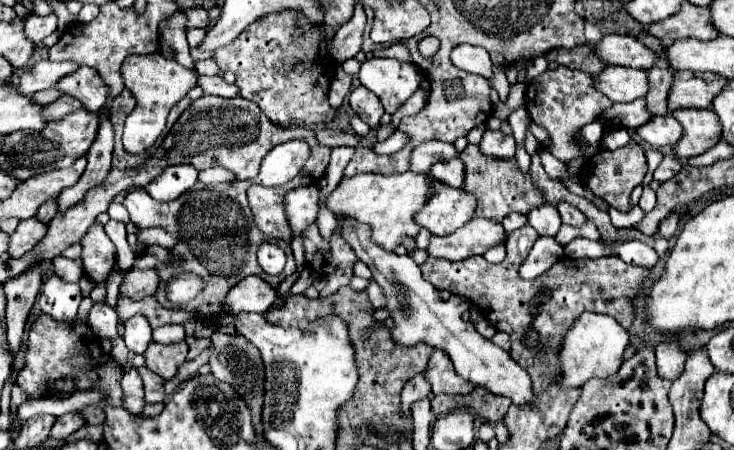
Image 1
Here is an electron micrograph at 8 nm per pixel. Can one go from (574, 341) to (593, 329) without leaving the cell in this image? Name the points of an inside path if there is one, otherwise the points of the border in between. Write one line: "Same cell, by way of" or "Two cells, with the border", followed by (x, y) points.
Same cell, by way of (584, 340)

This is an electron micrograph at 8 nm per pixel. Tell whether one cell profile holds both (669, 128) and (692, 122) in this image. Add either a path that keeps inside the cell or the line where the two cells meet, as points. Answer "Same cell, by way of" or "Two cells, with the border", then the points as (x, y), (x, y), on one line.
Two cells, with the border (672, 114), (672, 116), (679, 123), (681, 123), (684, 129), (684, 133), (681, 137), (681, 140), (674, 146), (672, 150)

